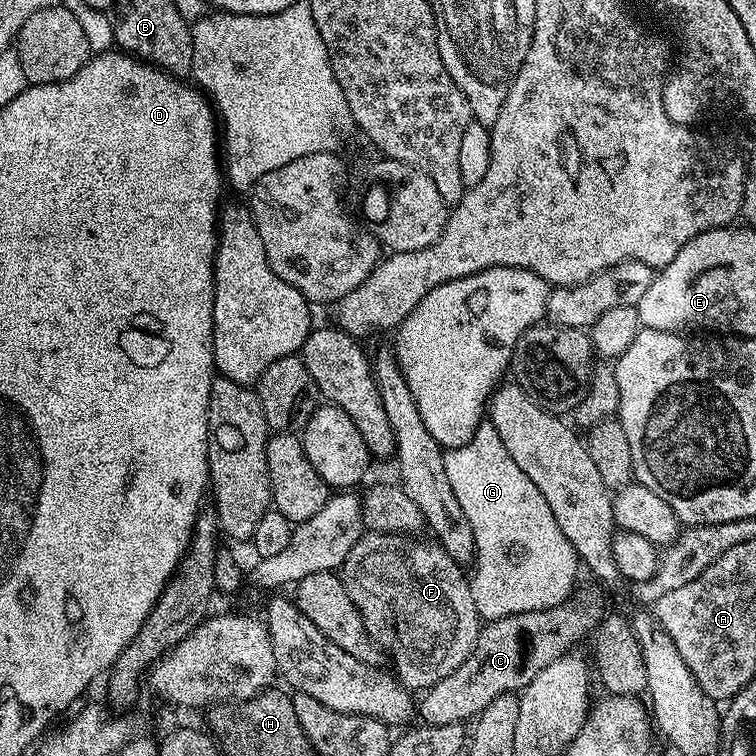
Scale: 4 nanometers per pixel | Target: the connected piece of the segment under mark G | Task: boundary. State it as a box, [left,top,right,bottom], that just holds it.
[444,422,582,621]

